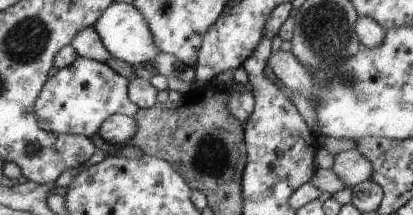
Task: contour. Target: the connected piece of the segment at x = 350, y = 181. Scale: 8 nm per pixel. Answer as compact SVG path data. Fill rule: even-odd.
M348 150L335 155L331 169L346 183L346 188L352 188L358 183L370 180L370 175L374 173L372 163L356 150Z

